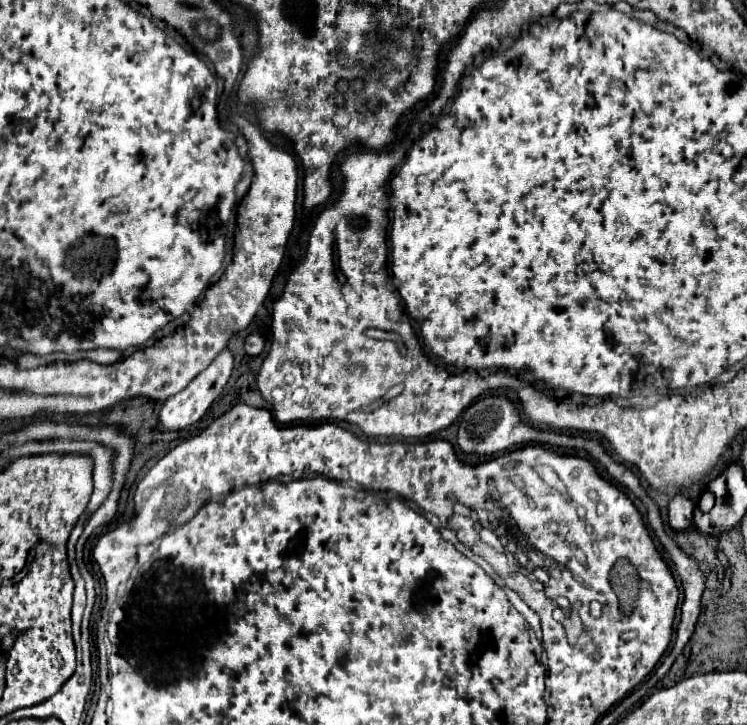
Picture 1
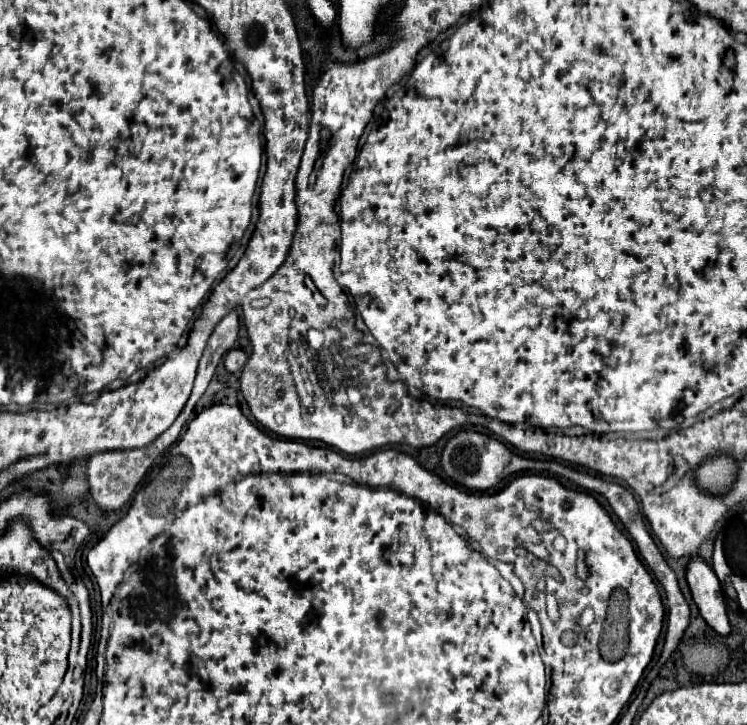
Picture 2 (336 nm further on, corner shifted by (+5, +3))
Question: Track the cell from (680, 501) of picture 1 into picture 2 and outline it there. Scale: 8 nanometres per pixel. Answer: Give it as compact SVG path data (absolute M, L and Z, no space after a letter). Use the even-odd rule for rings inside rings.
M693 556L687 568L687 582L703 620L719 636L729 636L731 624L727 618L727 604L721 592L721 582L711 570L711 566L705 564L701 558Z

